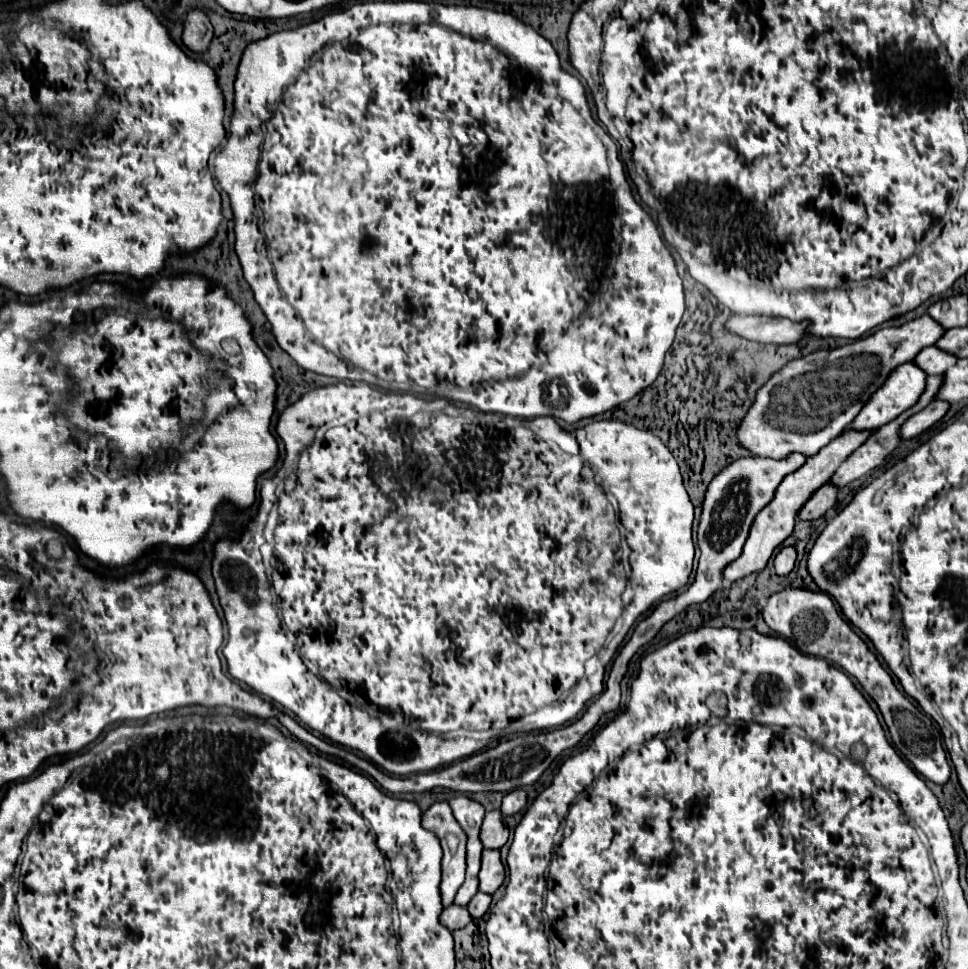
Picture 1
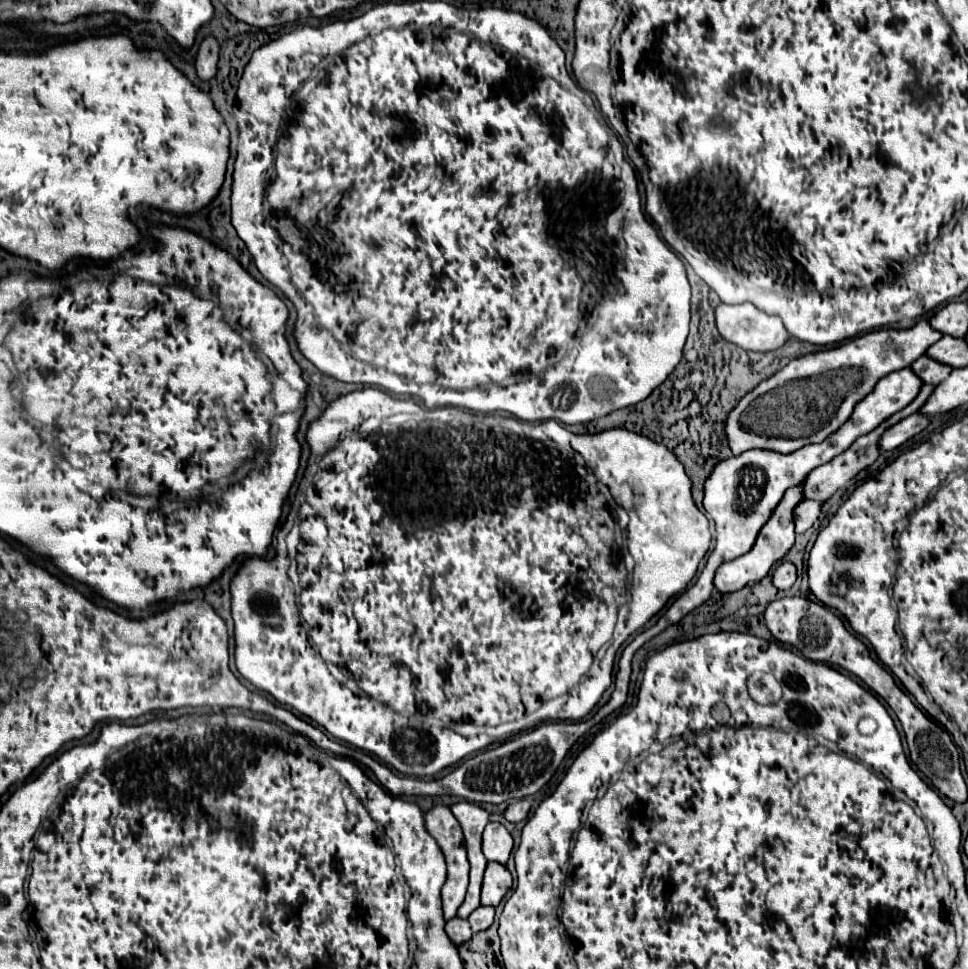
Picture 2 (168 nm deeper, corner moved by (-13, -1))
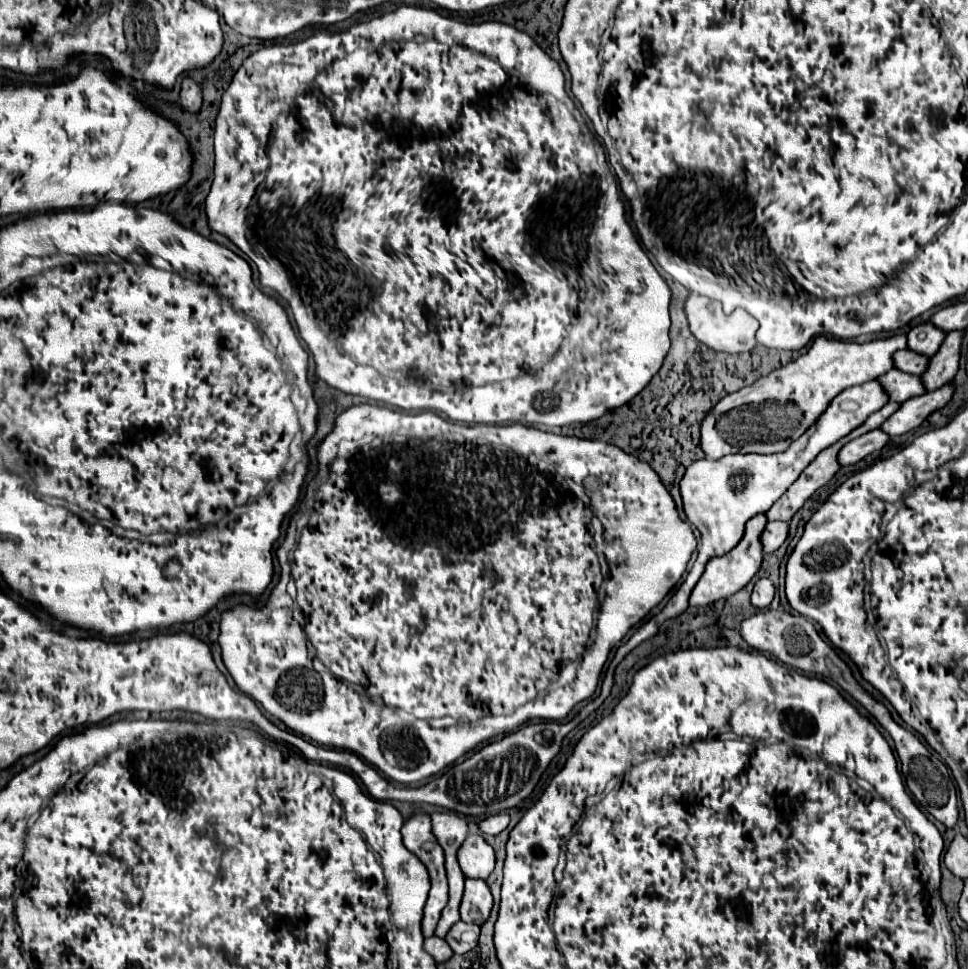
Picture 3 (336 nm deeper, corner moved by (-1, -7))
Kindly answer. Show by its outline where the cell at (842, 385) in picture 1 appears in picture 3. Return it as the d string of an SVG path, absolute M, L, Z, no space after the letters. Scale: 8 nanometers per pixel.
M899 333L889 339L879 339L871 343L853 343L853 341L837 341L827 337L817 337L805 355L799 359L771 371L769 375L757 379L753 385L743 387L737 393L723 397L701 423L701 449L709 459L721 459L731 453L781 453L799 439L817 419L825 413L829 403L845 389L853 385L861 385L885 375L885 371L893 369L893 355L899 349L907 349L907 335Z

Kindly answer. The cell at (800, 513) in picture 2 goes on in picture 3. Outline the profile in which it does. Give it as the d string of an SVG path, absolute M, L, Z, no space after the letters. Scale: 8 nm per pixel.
M771 521L767 523L763 535L761 535L761 543L763 543L763 551L769 553L769 551L777 551L783 541L787 539L787 533L789 533L789 523L785 521Z

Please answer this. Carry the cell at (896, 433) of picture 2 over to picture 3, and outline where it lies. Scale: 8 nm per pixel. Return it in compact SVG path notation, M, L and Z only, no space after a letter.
M881 429L869 431L853 441L849 441L841 451L839 451L839 463L841 465L855 465L857 461L865 459L867 455L883 449L889 443L889 435Z

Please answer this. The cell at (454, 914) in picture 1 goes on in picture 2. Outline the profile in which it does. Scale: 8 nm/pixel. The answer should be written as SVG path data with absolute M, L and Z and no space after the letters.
M453 917L451 921L447 921L445 925L445 933L449 935L449 939L455 943L455 945L463 945L471 939L471 929L469 929L469 923L465 919L459 919L459 917Z

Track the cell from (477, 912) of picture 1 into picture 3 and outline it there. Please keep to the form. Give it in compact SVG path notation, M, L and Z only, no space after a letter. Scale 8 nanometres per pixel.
M459 921L449 933L447 933L447 943L453 947L455 953L467 953L477 945L479 939L479 927L475 923L465 923Z

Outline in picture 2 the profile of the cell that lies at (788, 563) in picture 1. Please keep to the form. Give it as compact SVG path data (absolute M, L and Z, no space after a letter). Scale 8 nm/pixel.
M783 561L773 573L773 585L777 589L781 589L781 591L783 589L791 589L795 579L797 579L797 569L795 569L793 563L787 563L787 561Z

